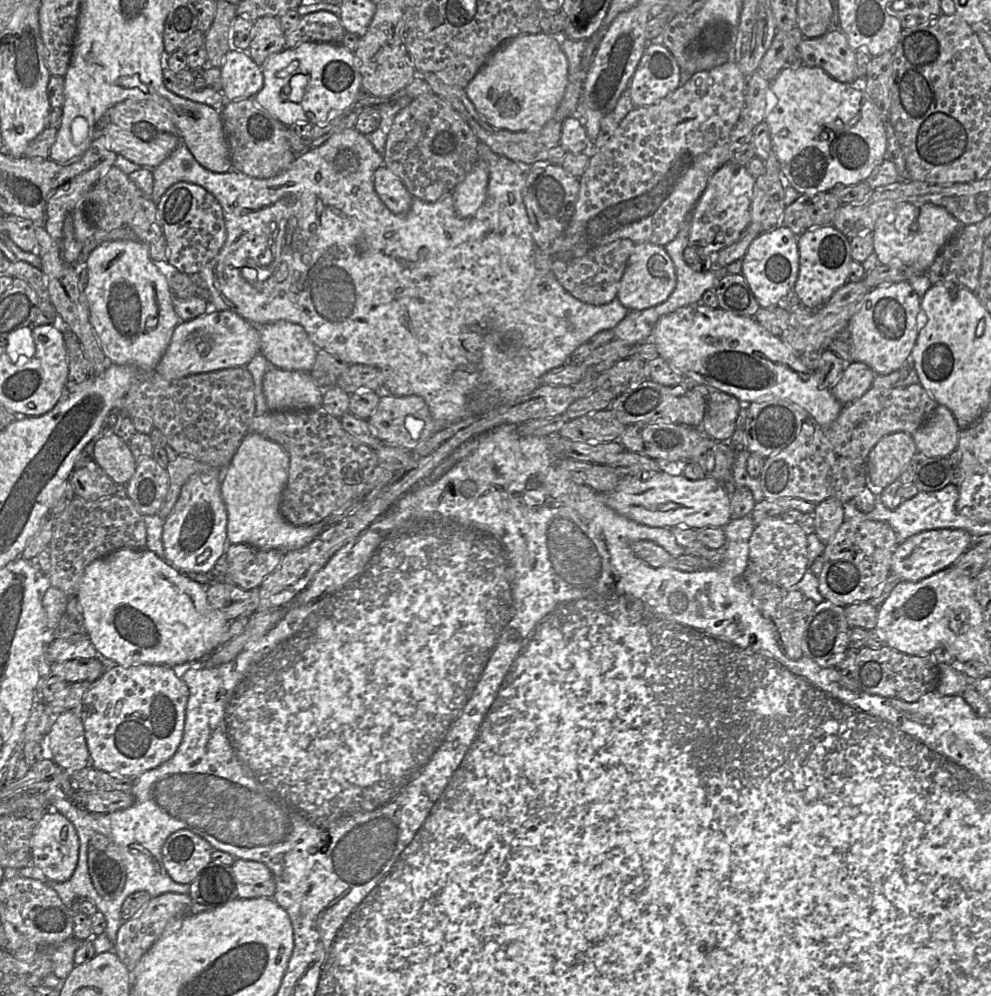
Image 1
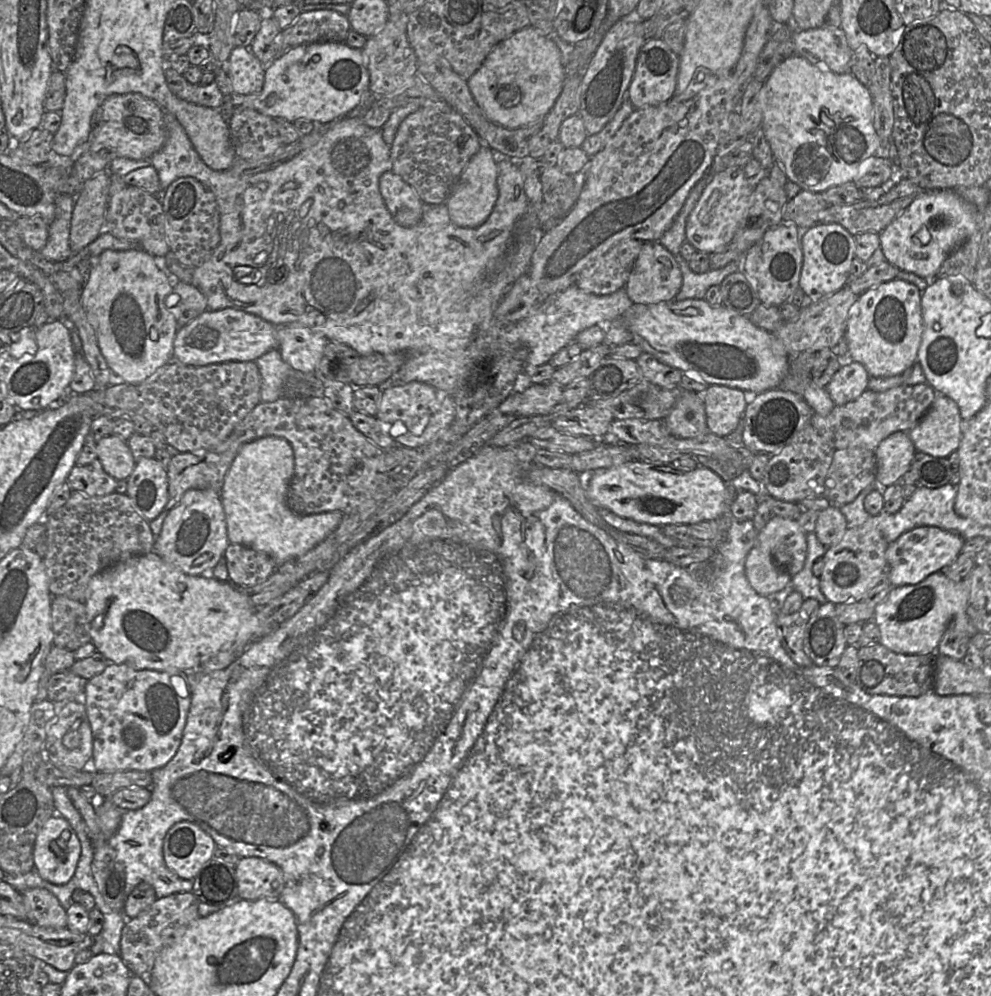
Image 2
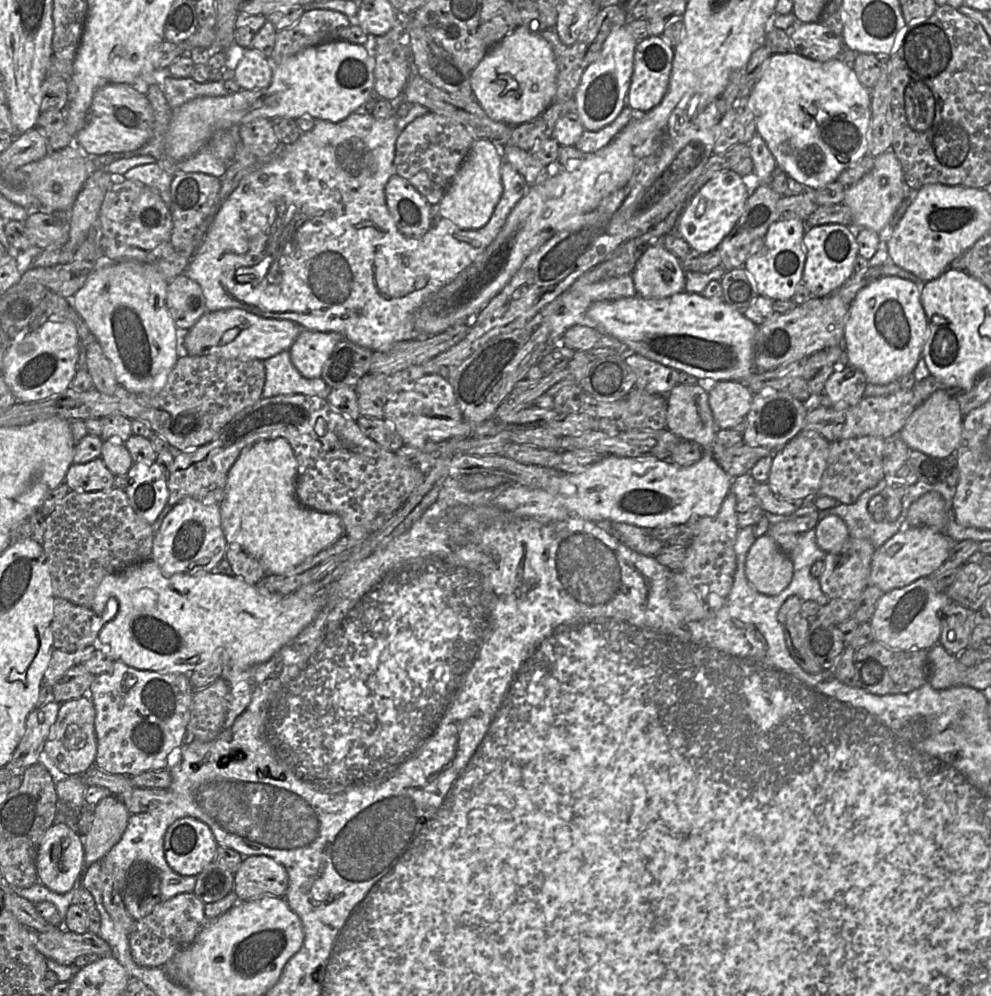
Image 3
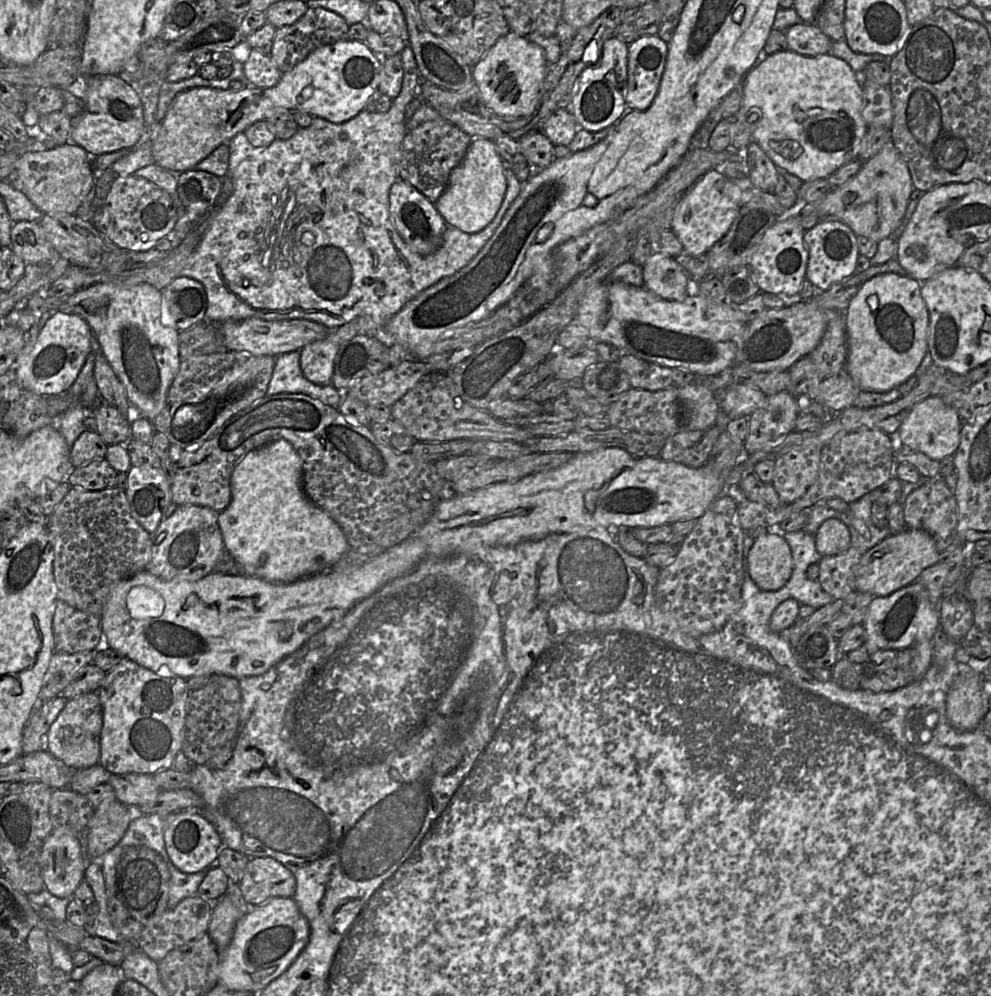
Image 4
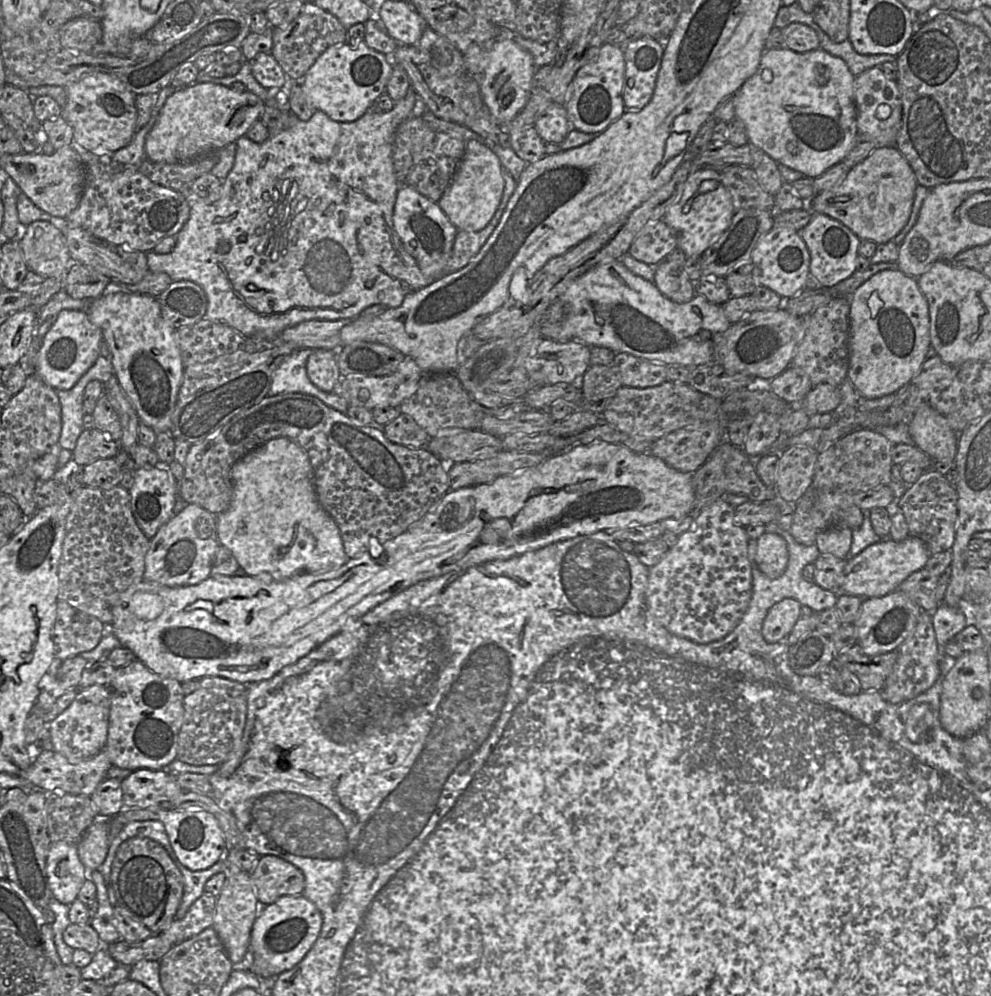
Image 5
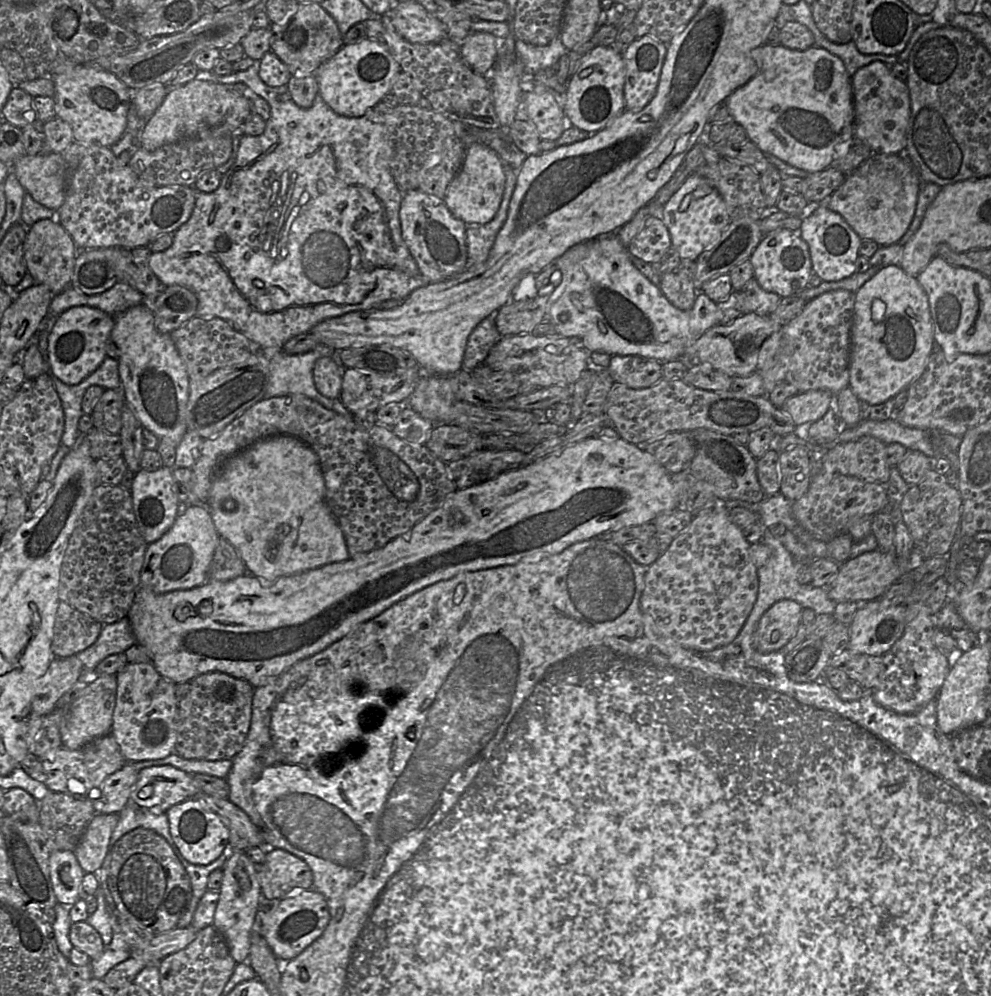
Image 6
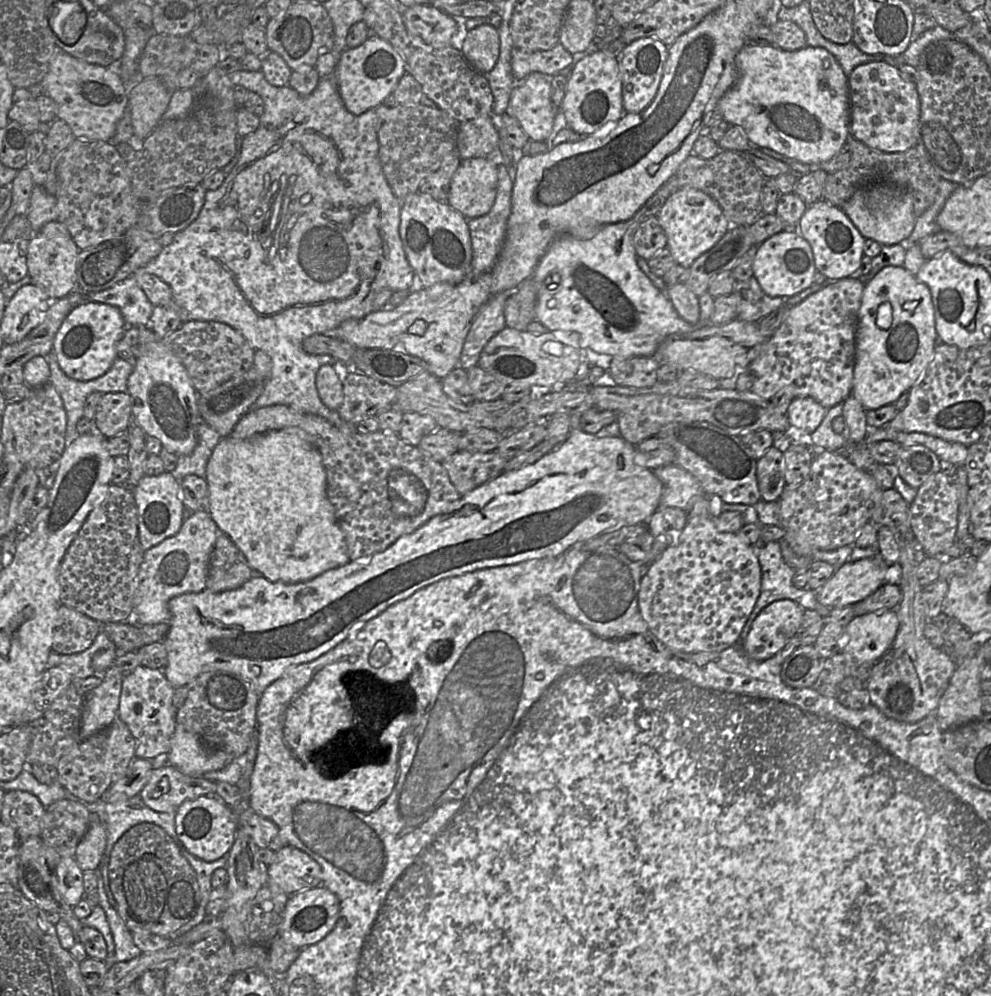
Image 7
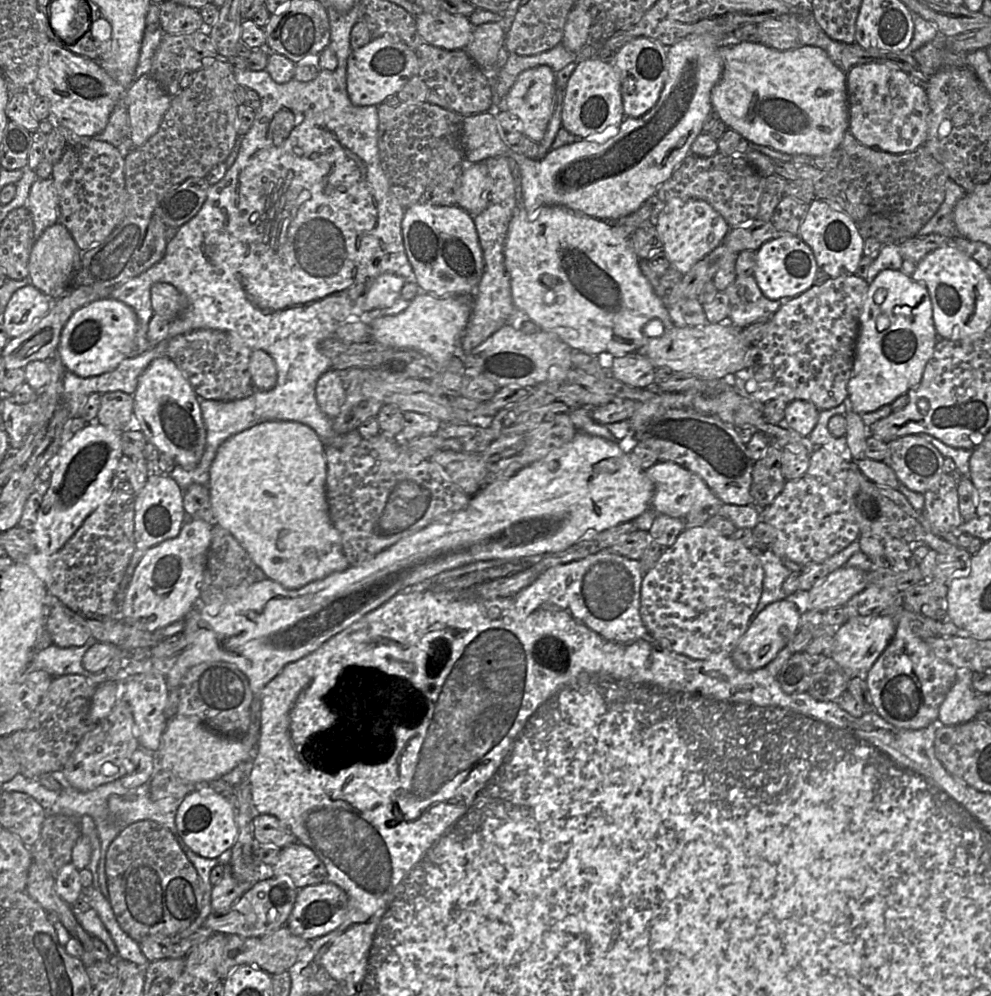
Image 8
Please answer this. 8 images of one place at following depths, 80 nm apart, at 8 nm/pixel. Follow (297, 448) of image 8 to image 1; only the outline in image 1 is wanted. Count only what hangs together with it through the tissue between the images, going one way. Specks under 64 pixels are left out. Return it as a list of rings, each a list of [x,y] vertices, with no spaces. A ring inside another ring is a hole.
[[[253,432],[244,437],[222,474],[221,495],[228,515],[227,539],[230,544],[249,544],[260,550],[287,552],[306,546],[325,530],[325,523],[295,526],[283,518],[281,500],[289,467],[289,454],[278,443]]]

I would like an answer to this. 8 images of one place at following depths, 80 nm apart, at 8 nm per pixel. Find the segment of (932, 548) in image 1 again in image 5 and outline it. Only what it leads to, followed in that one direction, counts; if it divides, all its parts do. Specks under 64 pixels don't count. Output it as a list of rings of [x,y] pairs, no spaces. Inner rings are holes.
[[[909,535],[902,541],[882,539],[855,557],[847,559],[841,577],[841,593],[862,599],[888,595],[894,592],[909,575],[924,568],[930,556],[925,543],[917,537]]]

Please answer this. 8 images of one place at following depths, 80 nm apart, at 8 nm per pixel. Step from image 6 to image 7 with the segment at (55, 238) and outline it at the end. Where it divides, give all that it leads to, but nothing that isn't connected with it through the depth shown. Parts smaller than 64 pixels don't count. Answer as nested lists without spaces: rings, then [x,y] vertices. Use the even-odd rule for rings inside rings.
[[[58,220],[46,223],[31,238],[27,250],[28,274],[50,298],[62,298],[77,289],[79,249],[67,228]]]

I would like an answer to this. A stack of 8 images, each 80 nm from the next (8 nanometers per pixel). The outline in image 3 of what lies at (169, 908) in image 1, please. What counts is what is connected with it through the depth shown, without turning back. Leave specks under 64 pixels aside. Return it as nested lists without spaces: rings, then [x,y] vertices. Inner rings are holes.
[[[182,893],[161,901],[147,917],[135,922],[130,932],[129,946],[133,960],[142,967],[161,968],[178,951],[190,945],[206,921],[205,903],[195,893]]]

